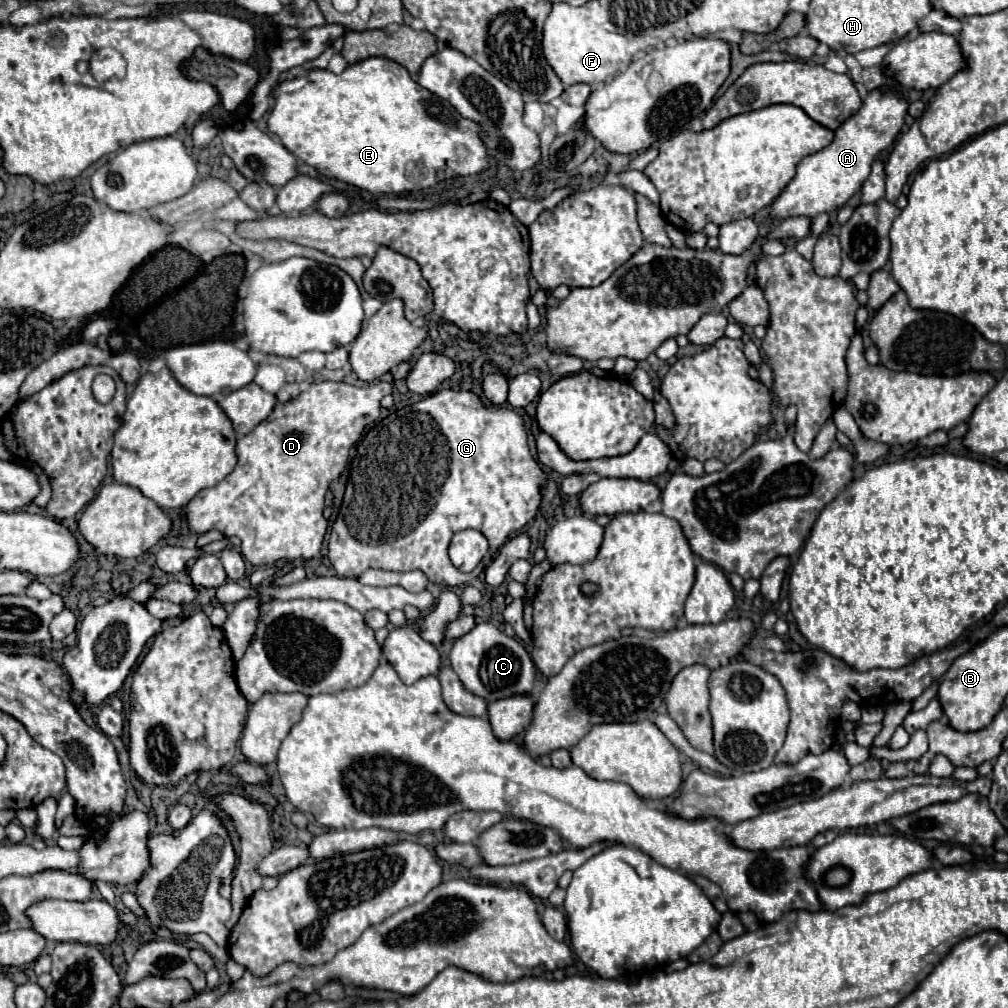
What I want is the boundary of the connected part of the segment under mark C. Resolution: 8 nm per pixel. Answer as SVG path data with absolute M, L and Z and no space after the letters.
M478 622L468 634L460 636L450 650L452 670L460 676L466 690L486 698L488 702L508 698L514 694L530 694L534 686L534 662L524 646L500 632L490 622Z

